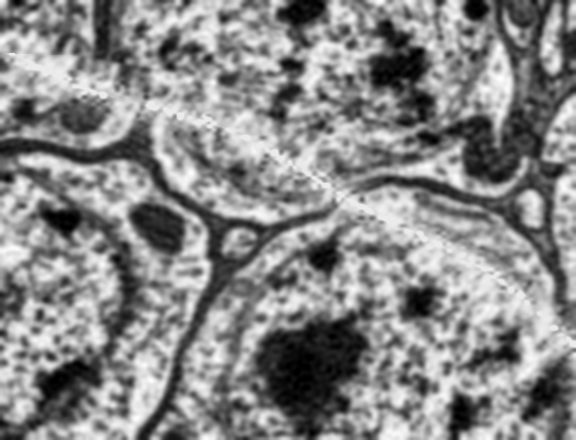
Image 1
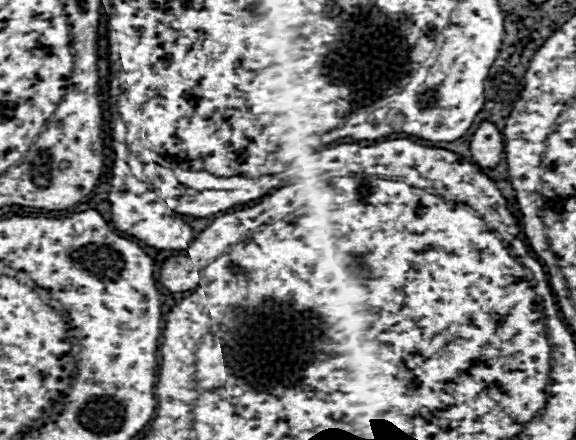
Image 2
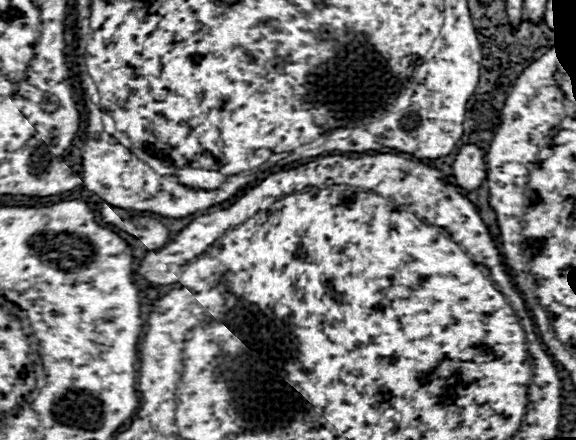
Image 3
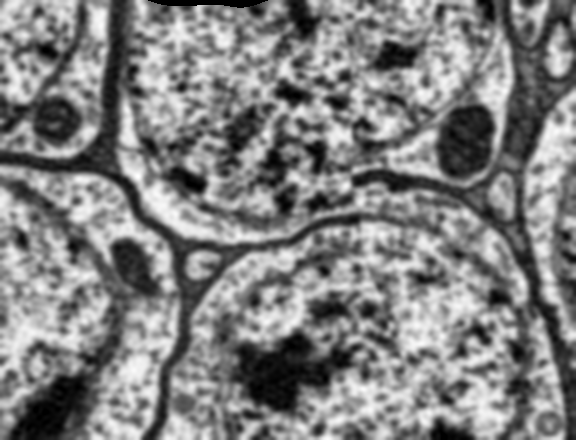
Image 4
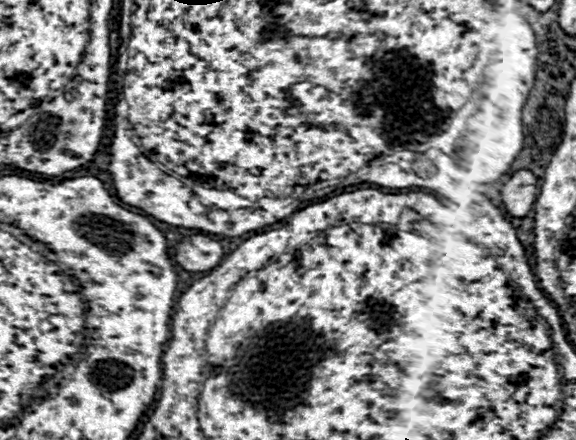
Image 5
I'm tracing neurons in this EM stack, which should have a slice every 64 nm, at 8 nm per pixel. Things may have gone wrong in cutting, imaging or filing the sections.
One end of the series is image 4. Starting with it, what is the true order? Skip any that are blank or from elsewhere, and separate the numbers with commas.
4, 1, 5, 2, 3

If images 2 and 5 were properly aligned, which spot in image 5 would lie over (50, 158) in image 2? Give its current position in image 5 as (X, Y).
(54, 127)

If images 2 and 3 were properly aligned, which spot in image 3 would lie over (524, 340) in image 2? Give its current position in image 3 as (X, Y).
(501, 361)

